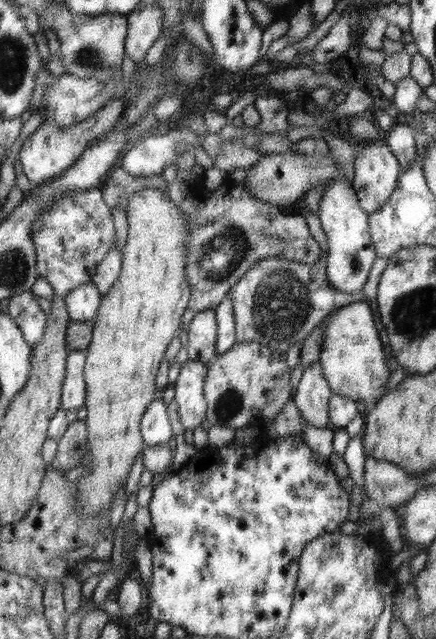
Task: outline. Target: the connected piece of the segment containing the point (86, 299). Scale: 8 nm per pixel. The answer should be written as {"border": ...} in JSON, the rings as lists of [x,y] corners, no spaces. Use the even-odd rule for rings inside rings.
{"border":[[[90,281],[71,290],[64,300],[74,322],[89,323],[98,317],[102,298],[103,293]]]}

